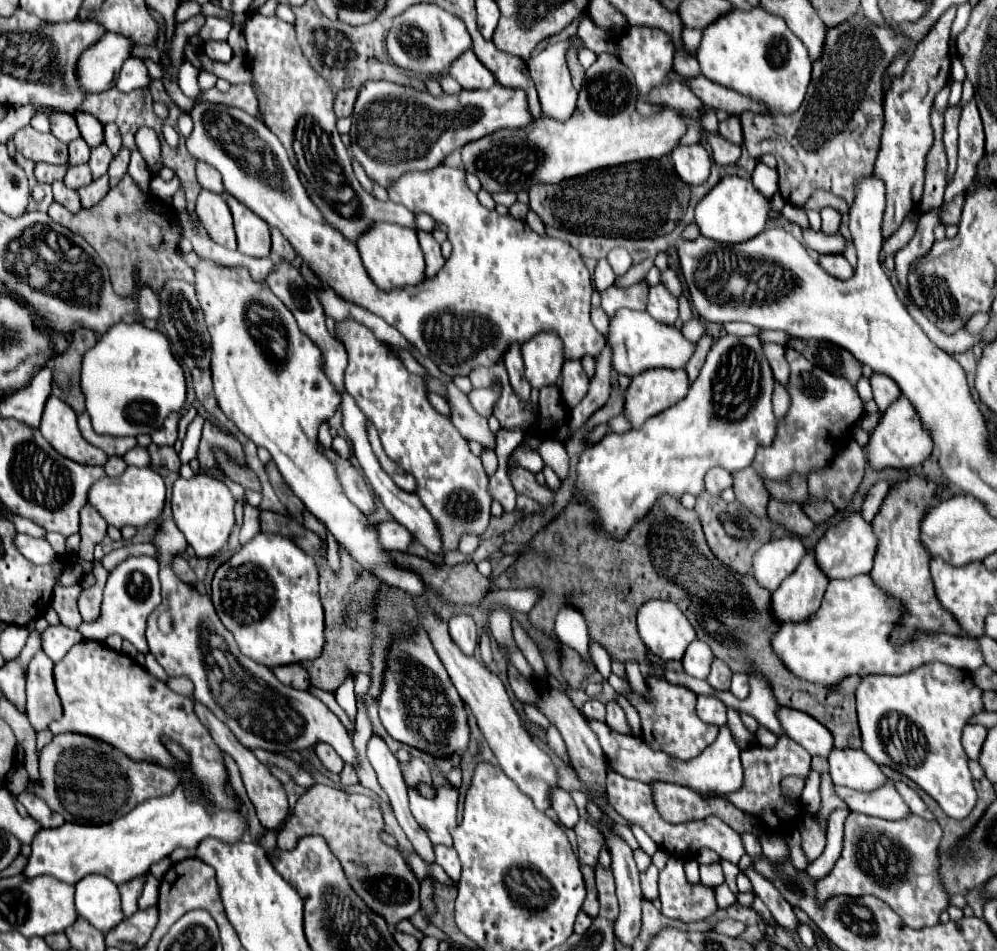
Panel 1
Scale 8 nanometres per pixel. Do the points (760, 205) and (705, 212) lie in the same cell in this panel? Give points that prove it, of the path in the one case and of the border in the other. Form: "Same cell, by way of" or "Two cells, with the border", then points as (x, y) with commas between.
Same cell, by way of (732, 212)

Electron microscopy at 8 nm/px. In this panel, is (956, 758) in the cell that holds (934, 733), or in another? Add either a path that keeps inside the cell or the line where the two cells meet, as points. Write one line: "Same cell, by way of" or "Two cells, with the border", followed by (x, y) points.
Same cell, by way of (948, 744)

